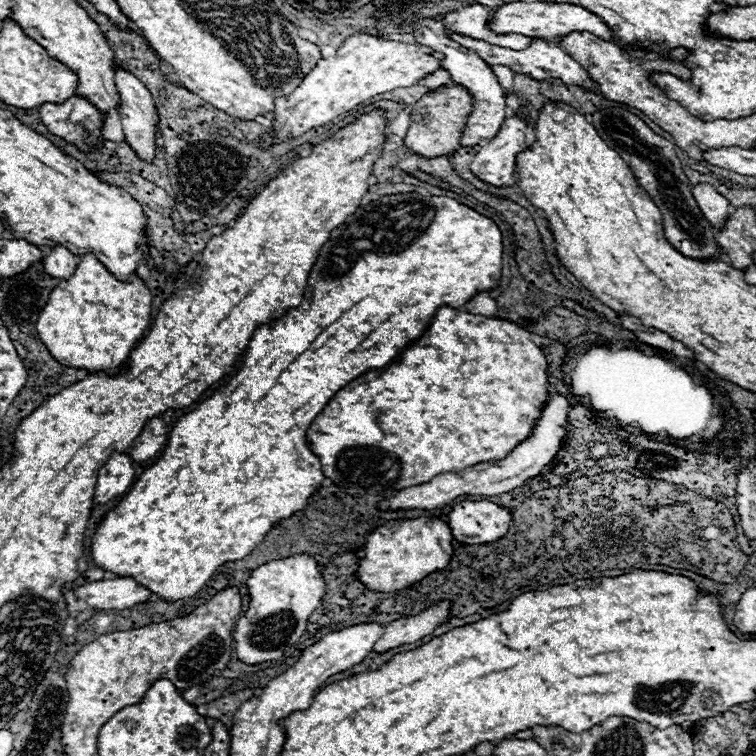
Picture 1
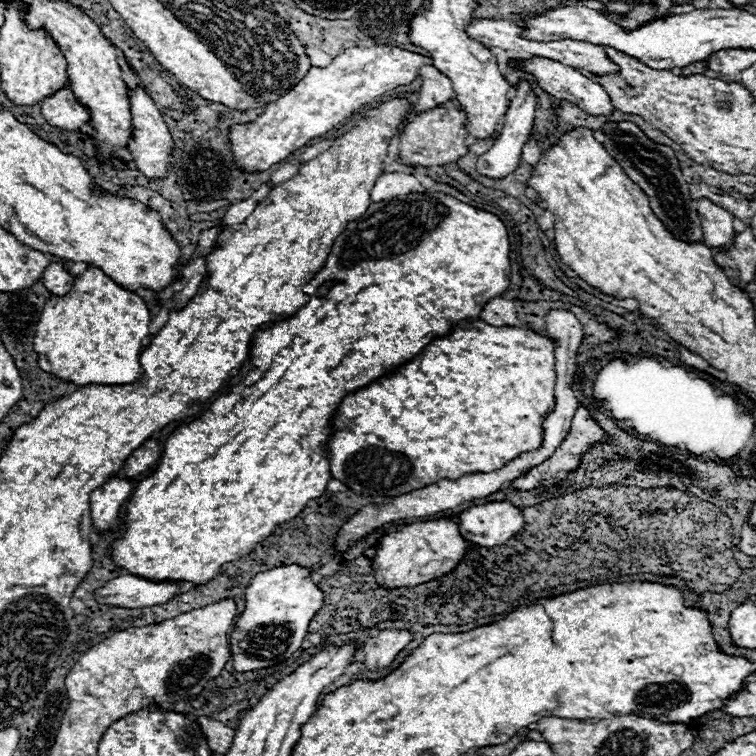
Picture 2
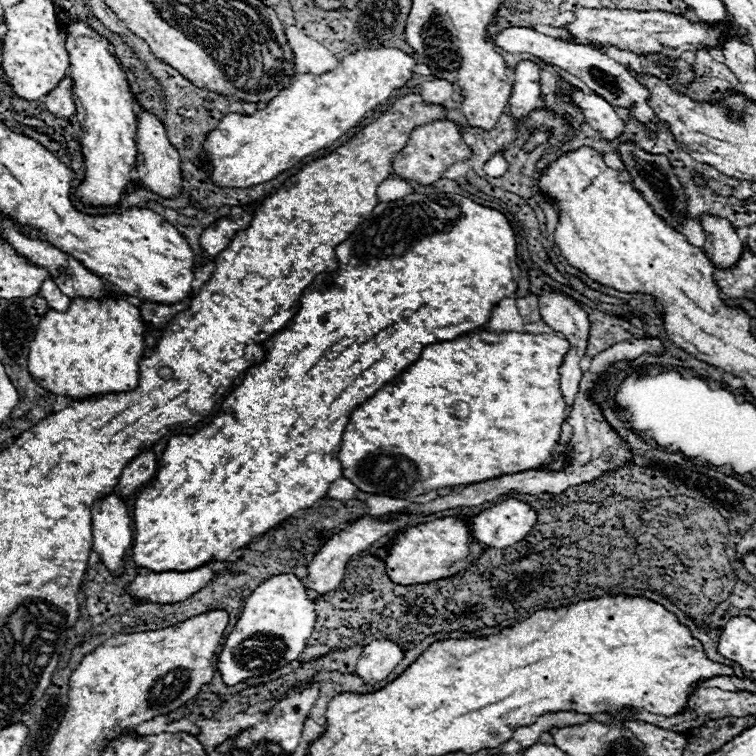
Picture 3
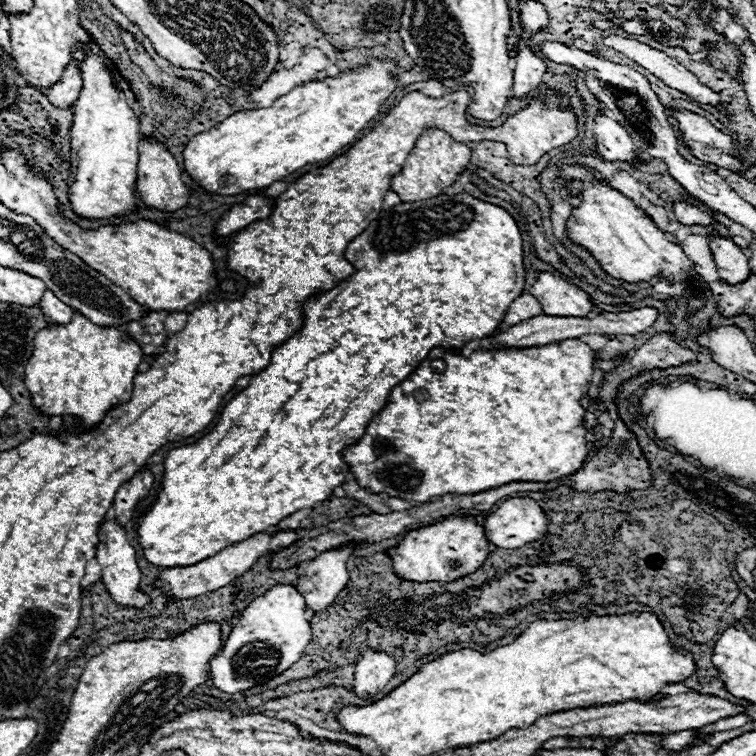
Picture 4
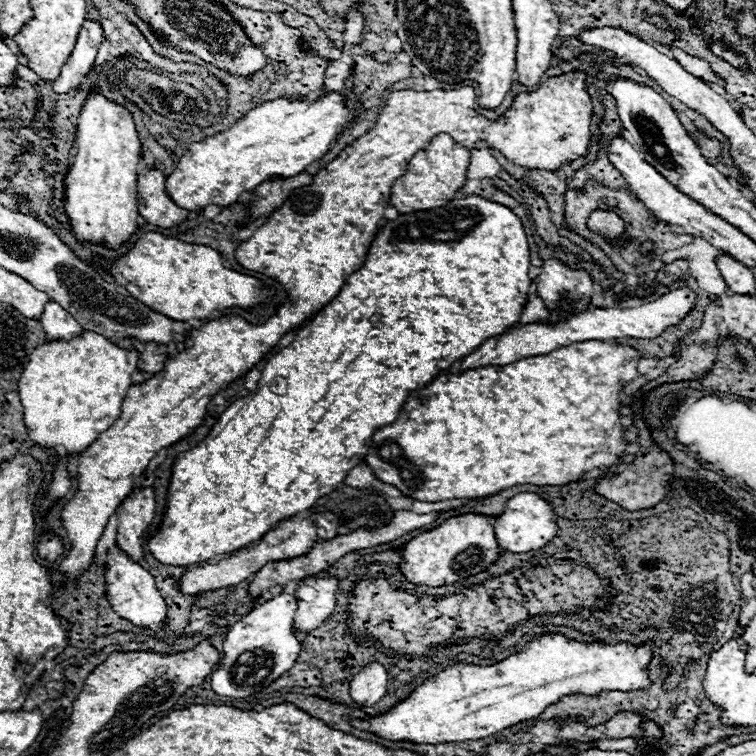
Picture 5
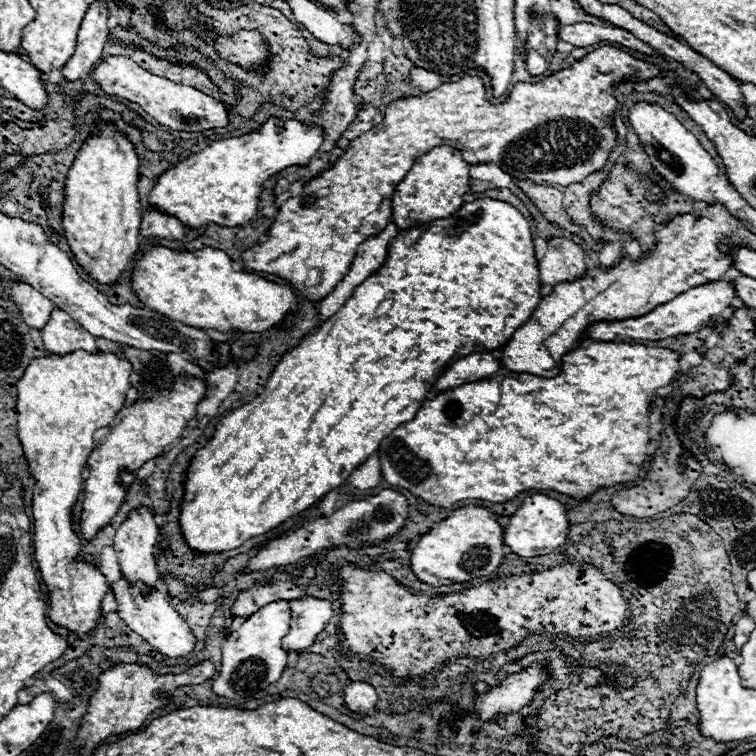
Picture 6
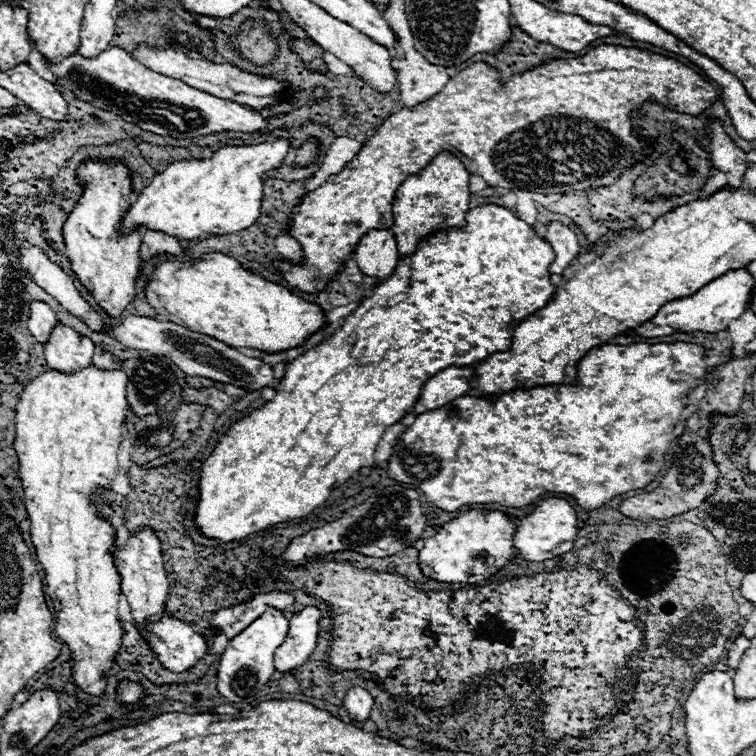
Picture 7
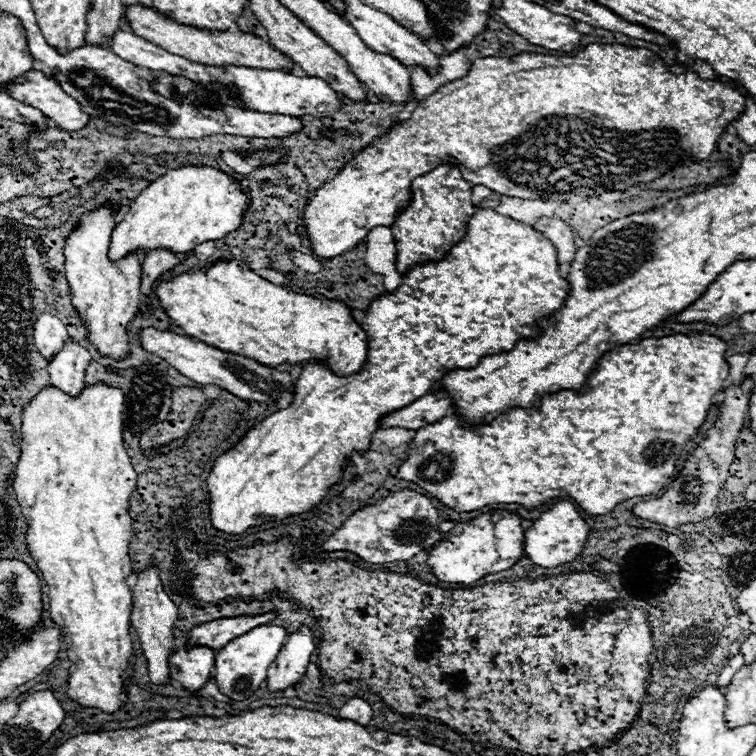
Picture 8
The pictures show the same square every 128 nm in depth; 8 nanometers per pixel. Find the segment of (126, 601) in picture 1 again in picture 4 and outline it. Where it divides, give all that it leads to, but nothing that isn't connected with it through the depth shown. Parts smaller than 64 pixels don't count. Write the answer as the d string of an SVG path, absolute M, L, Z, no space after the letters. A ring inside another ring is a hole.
M276 530L274 534L268 534L268 532L260 532L240 544L234 544L232 548L226 548L222 552L218 552L216 556L208 558L208 560L202 560L194 566L186 566L186 568L166 568L166 570L160 570L160 576L156 580L156 586L164 590L164 594L168 594L170 598L194 598L194 596L200 596L200 594L206 594L206 592L212 592L212 590L218 590L226 584L230 584L232 580L244 576L252 564L268 554L268 552L276 552L276 550L282 550L282 548L288 548L292 544L296 544L300 540L300 534L294 530Z

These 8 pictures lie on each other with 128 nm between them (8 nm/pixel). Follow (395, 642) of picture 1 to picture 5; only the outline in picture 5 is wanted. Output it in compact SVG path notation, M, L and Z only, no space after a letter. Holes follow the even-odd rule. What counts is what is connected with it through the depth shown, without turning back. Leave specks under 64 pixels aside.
M372 662L362 668L350 682L350 698L360 706L374 706L386 694L388 672L382 664Z

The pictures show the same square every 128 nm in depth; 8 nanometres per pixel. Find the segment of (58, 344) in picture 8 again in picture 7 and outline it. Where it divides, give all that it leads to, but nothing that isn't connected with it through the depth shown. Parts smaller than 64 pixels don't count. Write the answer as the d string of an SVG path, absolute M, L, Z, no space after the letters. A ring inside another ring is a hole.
M32 302L30 304L30 322L28 322L28 330L32 332L32 336L40 342L46 344L48 336L52 334L52 328L58 324L58 318L54 314L54 310L44 304L44 302Z

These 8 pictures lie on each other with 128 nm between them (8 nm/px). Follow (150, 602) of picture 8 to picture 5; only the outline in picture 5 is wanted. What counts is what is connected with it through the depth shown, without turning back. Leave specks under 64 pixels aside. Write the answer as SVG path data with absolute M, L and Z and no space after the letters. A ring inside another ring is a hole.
M142 488L134 498L126 498L124 512L118 516L118 538L116 544L122 552L128 554L130 560L136 560L138 564L144 562L144 534L148 532L150 524L154 522L156 514L156 502L154 502L154 490Z

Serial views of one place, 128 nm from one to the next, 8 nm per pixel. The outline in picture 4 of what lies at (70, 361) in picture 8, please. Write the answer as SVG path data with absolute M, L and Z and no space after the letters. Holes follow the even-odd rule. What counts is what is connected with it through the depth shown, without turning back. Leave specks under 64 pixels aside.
M50 290L44 292L42 300L40 300L40 308L44 308L44 314L48 316L48 322L50 324L58 324L58 326L64 326L72 320L74 312L70 306L66 306L64 302L60 302Z

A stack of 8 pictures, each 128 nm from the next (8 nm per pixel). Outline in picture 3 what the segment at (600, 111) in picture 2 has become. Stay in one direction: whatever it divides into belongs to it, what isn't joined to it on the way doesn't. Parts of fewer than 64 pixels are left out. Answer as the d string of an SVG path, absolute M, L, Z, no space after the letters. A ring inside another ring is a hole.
M580 88L572 90L572 102L576 102L582 108L582 114L592 128L602 136L602 140L616 140L624 134L624 122L616 114L616 110L598 94L584 94Z

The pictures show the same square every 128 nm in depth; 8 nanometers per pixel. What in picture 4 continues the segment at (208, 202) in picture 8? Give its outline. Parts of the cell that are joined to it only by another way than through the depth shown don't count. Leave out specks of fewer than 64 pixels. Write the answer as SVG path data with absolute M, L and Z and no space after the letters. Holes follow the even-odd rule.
M372 60L368 66L364 66L362 72L344 70L338 76L296 86L288 94L274 100L270 108L236 112L228 116L224 122L220 122L218 128L202 132L186 144L184 172L210 194L234 196L244 190L266 188L272 182L282 180L284 176L300 170L306 164L328 160L340 148L350 144L360 130L366 128L366 124L378 114L380 102L384 102L396 90L396 80L392 78L394 68L394 62Z

